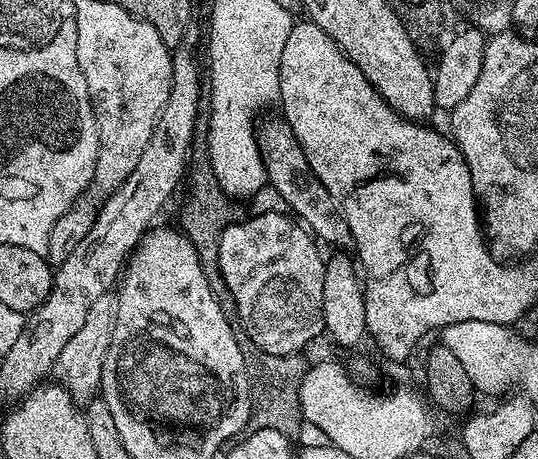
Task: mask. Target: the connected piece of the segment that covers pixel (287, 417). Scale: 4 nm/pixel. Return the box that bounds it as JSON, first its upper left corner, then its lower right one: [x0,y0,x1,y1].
[236,333,305,435]

